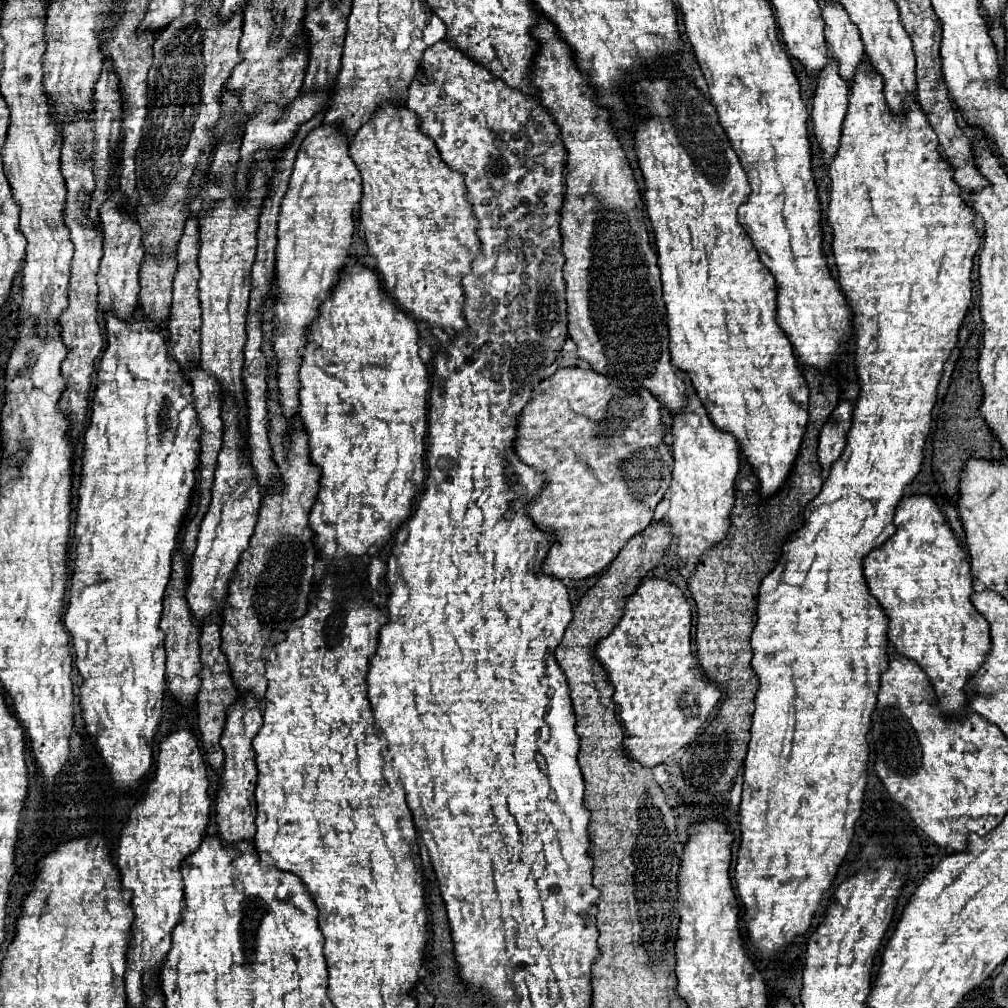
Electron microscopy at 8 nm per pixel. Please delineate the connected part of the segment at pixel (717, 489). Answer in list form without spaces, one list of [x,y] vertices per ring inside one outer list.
[[[695,392],[687,394],[687,406],[673,416],[673,474],[671,508],[667,520],[677,534],[677,556],[681,560],[701,558],[705,550],[725,538],[729,530],[729,512],[735,500],[735,476],[739,472],[739,446],[733,434],[719,430]]]

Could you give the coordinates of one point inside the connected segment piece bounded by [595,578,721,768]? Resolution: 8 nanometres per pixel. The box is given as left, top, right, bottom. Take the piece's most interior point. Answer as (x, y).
(663, 696)

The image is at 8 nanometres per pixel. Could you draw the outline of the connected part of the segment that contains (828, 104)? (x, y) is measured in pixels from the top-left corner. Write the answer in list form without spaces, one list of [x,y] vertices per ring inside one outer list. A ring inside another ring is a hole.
[[[829,58],[827,66],[819,74],[811,112],[815,124],[815,136],[821,144],[825,162],[831,162],[831,158],[839,150],[841,124],[847,112],[847,102],[849,102],[849,84],[845,84],[845,80],[839,76],[837,60]]]

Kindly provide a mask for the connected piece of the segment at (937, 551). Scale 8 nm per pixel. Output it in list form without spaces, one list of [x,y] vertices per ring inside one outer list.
[[[911,494],[903,496],[899,504],[895,510],[897,532],[885,544],[865,556],[863,574],[871,594],[879,600],[889,620],[889,642],[897,652],[915,660],[929,676],[929,682],[933,684],[939,698],[939,710],[949,716],[961,718],[967,710],[967,694],[963,688],[991,648],[989,622],[971,606],[969,596],[973,592],[973,576],[969,558],[955,540],[953,530],[945,522],[945,516],[939,512],[935,500],[925,494]]]

